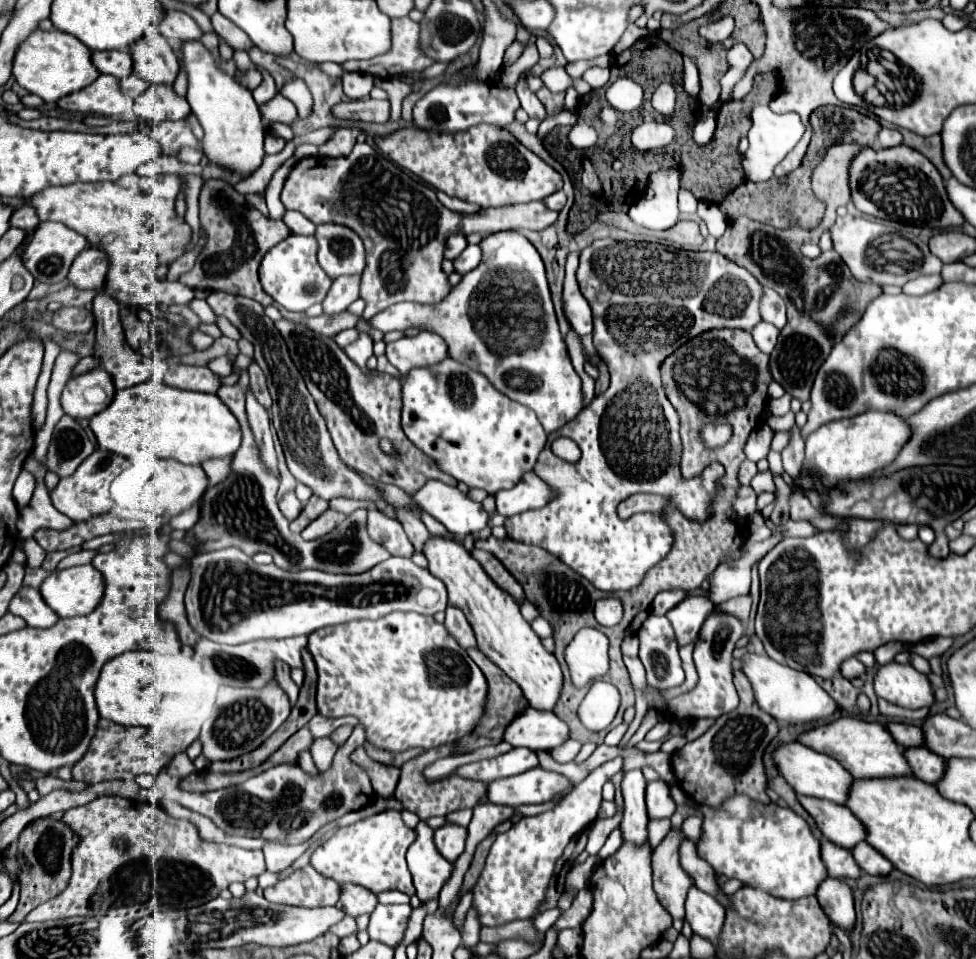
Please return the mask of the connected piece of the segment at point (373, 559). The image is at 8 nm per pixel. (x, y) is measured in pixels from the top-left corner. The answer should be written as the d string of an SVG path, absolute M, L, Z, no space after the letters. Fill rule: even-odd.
M239 372L239 384L221 388L217 396L227 404L227 408L235 414L243 430L243 442L231 462L229 476L217 484L209 486L201 498L201 516L197 524L185 534L185 542L195 550L195 554L205 554L221 548L239 548L247 556L257 552L271 552L273 562L285 570L303 570L317 568L323 572L335 574L359 574L367 572L379 562L387 560L391 554L367 536L367 510L351 512L333 532L319 540L305 542L299 534L289 530L289 520L281 514L277 506L277 488L279 476L267 472L267 464L259 458L259 448L255 444L255 436L247 422L245 412L245 386L249 384L249 374Z

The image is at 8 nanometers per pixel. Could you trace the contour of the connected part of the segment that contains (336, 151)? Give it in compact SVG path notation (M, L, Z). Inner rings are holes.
M337 128L333 138L319 148L319 154L331 156L331 158L347 156L355 146L357 134L359 134L359 130L355 130L355 128Z

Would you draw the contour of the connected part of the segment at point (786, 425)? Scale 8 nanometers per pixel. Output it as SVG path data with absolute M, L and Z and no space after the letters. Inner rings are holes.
M789 412L789 414L785 414L785 416L769 416L767 418L767 424L775 430L775 432L779 432L779 430L789 430L793 424L795 424L795 414L793 412Z

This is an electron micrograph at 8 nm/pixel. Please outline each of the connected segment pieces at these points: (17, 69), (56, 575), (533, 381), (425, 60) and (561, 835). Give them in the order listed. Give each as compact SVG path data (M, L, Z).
M33 32L17 50L13 60L13 76L27 92L41 96L45 102L57 102L61 96L79 92L99 78L99 70L91 64L91 50L79 44L75 36L65 32Z
M91 564L53 572L41 584L43 600L61 616L91 614L105 594L105 580Z
M519 232L489 234L481 240L479 246L483 248L481 264L475 270L467 272L463 276L463 280L451 290L451 294L443 302L439 302L437 306L399 302L395 306L379 312L375 318L367 320L367 324L371 328L389 330L389 332L391 330L407 330L411 326L437 332L447 342L451 358L485 374L499 392L503 392L511 400L531 408L537 414L537 418L543 424L547 434L555 432L565 422L573 420L581 412L583 394L581 394L581 380L571 366L567 346L559 334L559 324L555 318L543 260L541 260L539 252L535 252L535 246Z
M393 18L391 20L393 48L391 52L377 56L373 60L357 60L345 62L343 68L347 72L365 72L375 78L397 78L411 72L423 72L435 60L431 60L421 48L419 24L411 18Z
M617 756L611 762L601 764L583 782L579 782L553 810L547 810L547 812L537 814L537 816L521 818L519 822L515 822L511 826L511 830L499 834L495 838L495 842L491 846L491 852L489 852L489 856L485 860L485 868L483 868L483 872L481 872L479 880L477 880L477 884L473 886L473 908L477 910L477 918L479 918L481 926L503 926L503 924L509 924L509 922L515 922L515 920L529 920L529 918L535 916L535 912L539 912L539 906L545 902L549 882L551 882L551 878L555 874L557 860L563 856L567 844L577 834L581 834L589 824L595 822L599 806L603 802L601 788L613 774L617 774L621 770L621 764L623 764L621 756Z

